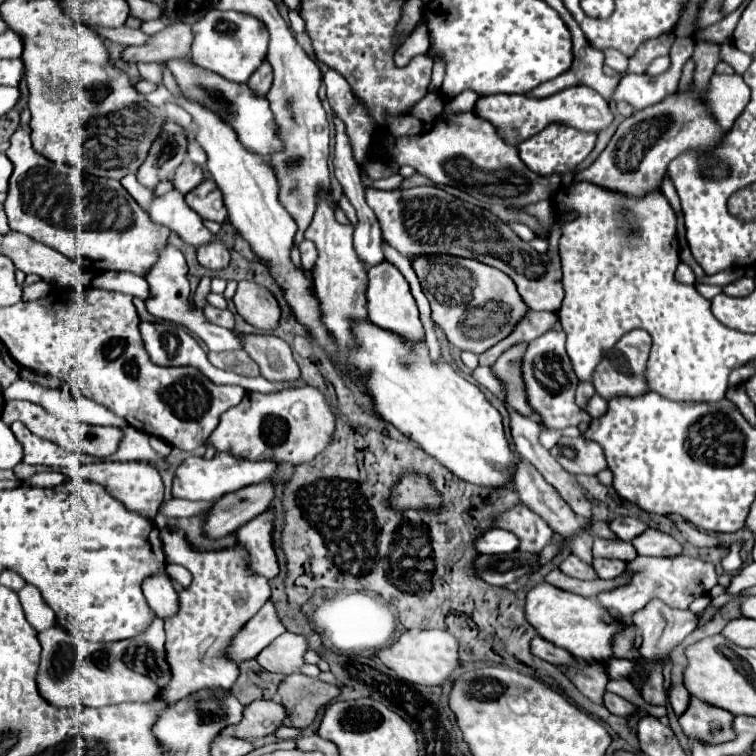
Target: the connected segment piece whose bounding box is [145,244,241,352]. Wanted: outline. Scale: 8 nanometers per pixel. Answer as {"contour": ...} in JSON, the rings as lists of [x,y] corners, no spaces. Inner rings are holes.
{"contour":[[[167,244],[165,248],[161,248],[157,262],[153,264],[153,268],[149,268],[149,274],[145,274],[145,280],[149,284],[149,296],[145,300],[145,308],[149,314],[153,314],[155,318],[161,318],[161,320],[169,320],[179,326],[185,326],[195,336],[199,336],[207,344],[209,350],[223,352],[223,350],[241,348],[241,340],[233,330],[209,324],[205,320],[205,314],[195,306],[195,302],[189,300],[191,290],[189,290],[189,282],[187,282],[187,262],[179,248],[175,248],[173,244]]]}

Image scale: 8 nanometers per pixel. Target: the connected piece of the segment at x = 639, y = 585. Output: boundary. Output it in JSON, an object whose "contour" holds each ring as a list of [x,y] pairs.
{"contour":[[[637,556],[633,562],[627,564],[627,570],[631,572],[631,578],[627,584],[613,588],[613,590],[603,590],[597,594],[597,600],[613,610],[617,616],[621,616],[625,622],[631,622],[633,612],[645,608],[647,602],[653,598],[663,600],[671,608],[681,608],[687,610],[689,604],[701,596],[707,596],[709,590],[717,584],[717,572],[711,562],[691,558],[691,556],[677,556],[677,558],[647,558],[647,556]]]}

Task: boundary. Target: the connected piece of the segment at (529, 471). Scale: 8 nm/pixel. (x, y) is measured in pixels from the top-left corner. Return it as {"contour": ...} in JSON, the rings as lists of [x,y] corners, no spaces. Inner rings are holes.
{"contour":[[[521,460],[521,464],[517,464],[517,472],[515,472],[515,488],[521,496],[521,502],[531,508],[533,512],[537,512],[549,526],[553,532],[565,536],[571,540],[571,548],[573,554],[577,554],[581,560],[587,560],[591,564],[593,556],[591,556],[591,544],[593,544],[593,536],[589,532],[585,532],[581,528],[581,518],[569,508],[569,504],[565,504],[565,500],[561,500],[559,492],[541,476],[541,472],[537,472],[537,468],[533,468],[533,464]]]}

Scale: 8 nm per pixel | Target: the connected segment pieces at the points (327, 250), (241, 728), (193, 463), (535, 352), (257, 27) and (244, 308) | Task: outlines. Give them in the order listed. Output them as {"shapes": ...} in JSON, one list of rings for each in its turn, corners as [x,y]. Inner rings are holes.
{"shapes":[[[[325,202],[325,204],[317,206],[315,216],[313,216],[309,228],[305,230],[305,238],[313,240],[319,250],[319,258],[317,258],[311,274],[315,280],[317,298],[321,302],[325,326],[329,328],[329,332],[333,332],[333,336],[337,338],[339,344],[351,346],[353,336],[349,332],[349,320],[367,318],[367,298],[365,298],[367,268],[365,268],[365,264],[361,264],[361,260],[357,260],[357,252],[353,248],[353,226],[351,224],[341,226],[335,220],[335,212],[333,212],[331,204]]],[[[257,700],[245,708],[245,716],[239,724],[225,728],[225,736],[235,736],[243,740],[263,738],[273,734],[285,720],[285,708],[275,700]]],[[[217,452],[213,458],[201,458],[201,456],[191,456],[187,458],[175,472],[173,480],[173,496],[175,498],[187,498],[187,500],[217,500],[219,496],[239,490],[249,484],[257,484],[277,470],[277,462],[273,460],[245,460],[237,458],[231,452]]],[[[549,330],[543,336],[531,340],[525,348],[525,356],[521,358],[521,374],[525,376],[529,406],[539,416],[539,424],[543,428],[567,428],[591,420],[591,416],[575,404],[575,388],[579,380],[565,352],[565,332]]],[[[209,10],[203,20],[199,20],[193,26],[195,40],[191,46],[191,58],[197,66],[211,70],[225,80],[243,84],[249,80],[249,76],[263,64],[267,58],[267,46],[269,46],[269,32],[265,32],[265,24],[257,20],[255,16],[243,14],[243,12],[221,12],[221,10]]],[[[241,280],[233,296],[237,312],[255,328],[267,332],[279,324],[279,306],[273,294],[255,282]]]]}

